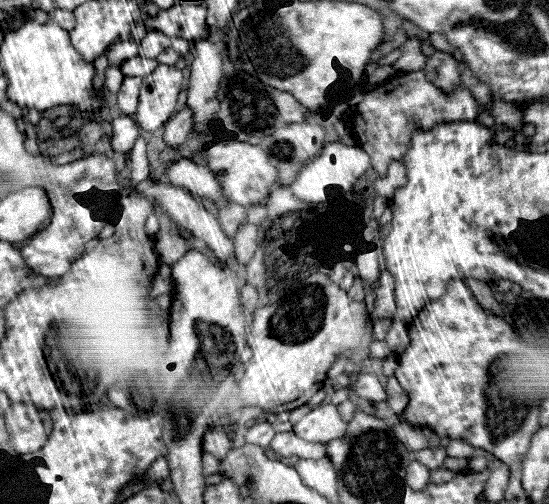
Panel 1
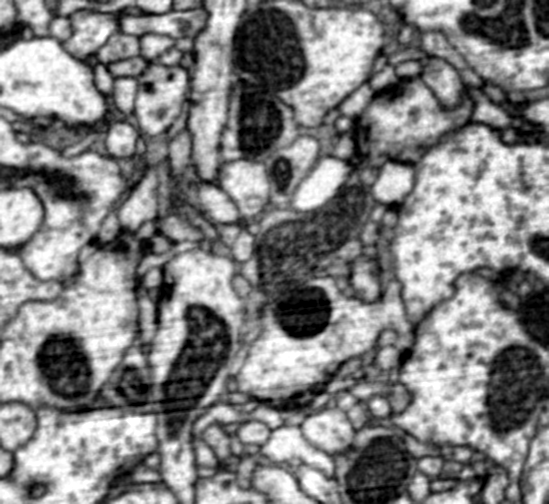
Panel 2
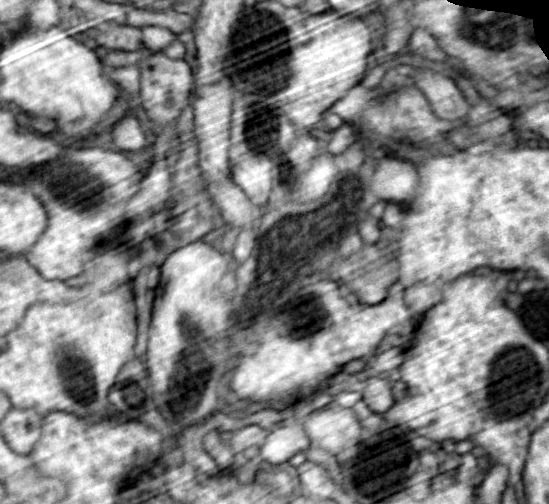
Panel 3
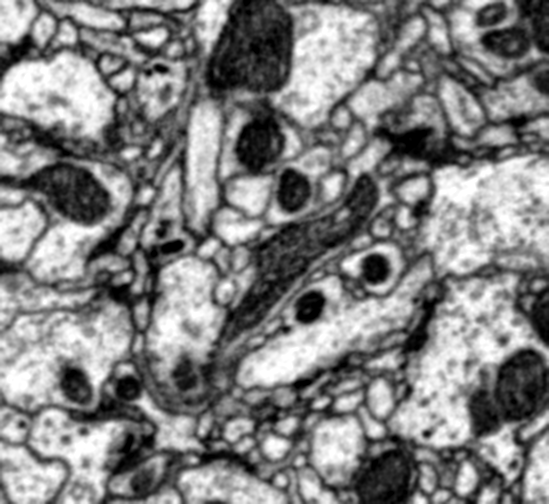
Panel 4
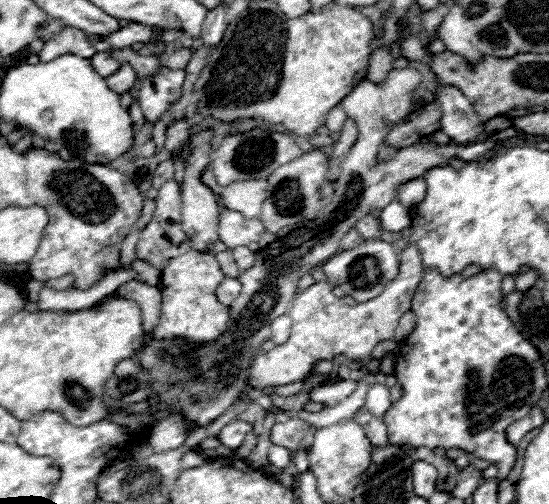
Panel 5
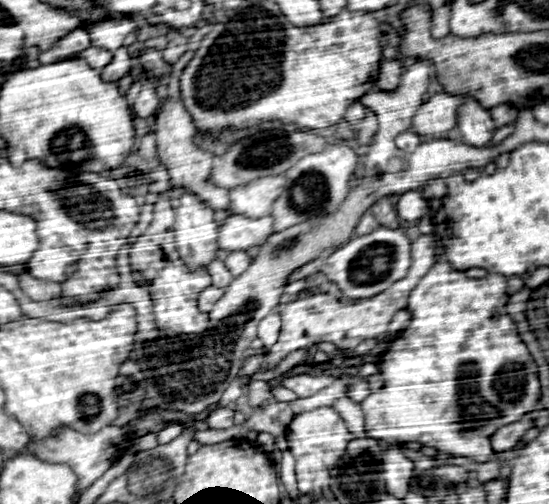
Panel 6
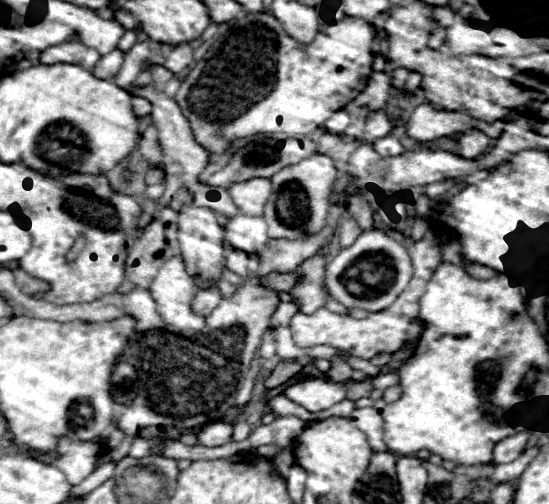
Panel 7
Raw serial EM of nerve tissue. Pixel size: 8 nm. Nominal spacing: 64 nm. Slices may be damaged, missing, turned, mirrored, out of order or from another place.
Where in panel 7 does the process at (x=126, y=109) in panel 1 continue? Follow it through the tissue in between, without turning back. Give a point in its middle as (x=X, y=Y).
(x=109, y=67)

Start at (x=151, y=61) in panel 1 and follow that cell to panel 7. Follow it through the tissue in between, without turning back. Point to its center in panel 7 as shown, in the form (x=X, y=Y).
(x=68, y=52)

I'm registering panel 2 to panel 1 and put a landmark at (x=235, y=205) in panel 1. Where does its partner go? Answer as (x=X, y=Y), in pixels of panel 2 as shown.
(x=236, y=216)

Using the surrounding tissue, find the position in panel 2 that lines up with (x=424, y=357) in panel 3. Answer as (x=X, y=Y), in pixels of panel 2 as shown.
(x=423, y=359)

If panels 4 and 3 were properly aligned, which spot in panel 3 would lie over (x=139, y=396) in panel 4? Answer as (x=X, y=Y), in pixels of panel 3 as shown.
(x=144, y=405)

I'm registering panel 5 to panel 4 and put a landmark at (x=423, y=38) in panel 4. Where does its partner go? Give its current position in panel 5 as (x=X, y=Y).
(x=413, y=33)

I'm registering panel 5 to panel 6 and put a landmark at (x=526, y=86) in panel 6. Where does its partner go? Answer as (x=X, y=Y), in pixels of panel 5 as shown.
(x=519, y=101)

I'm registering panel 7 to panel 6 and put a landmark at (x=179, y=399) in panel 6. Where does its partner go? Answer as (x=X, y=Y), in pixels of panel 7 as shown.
(x=177, y=408)

